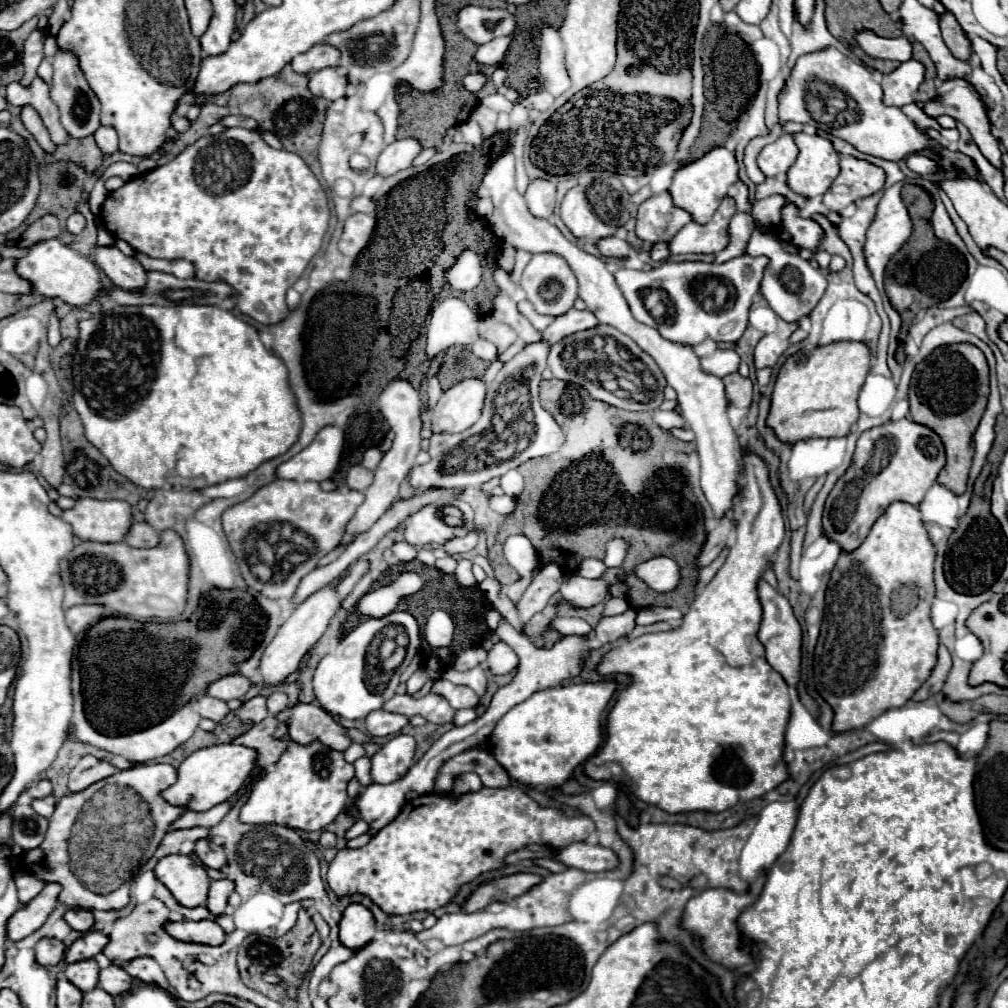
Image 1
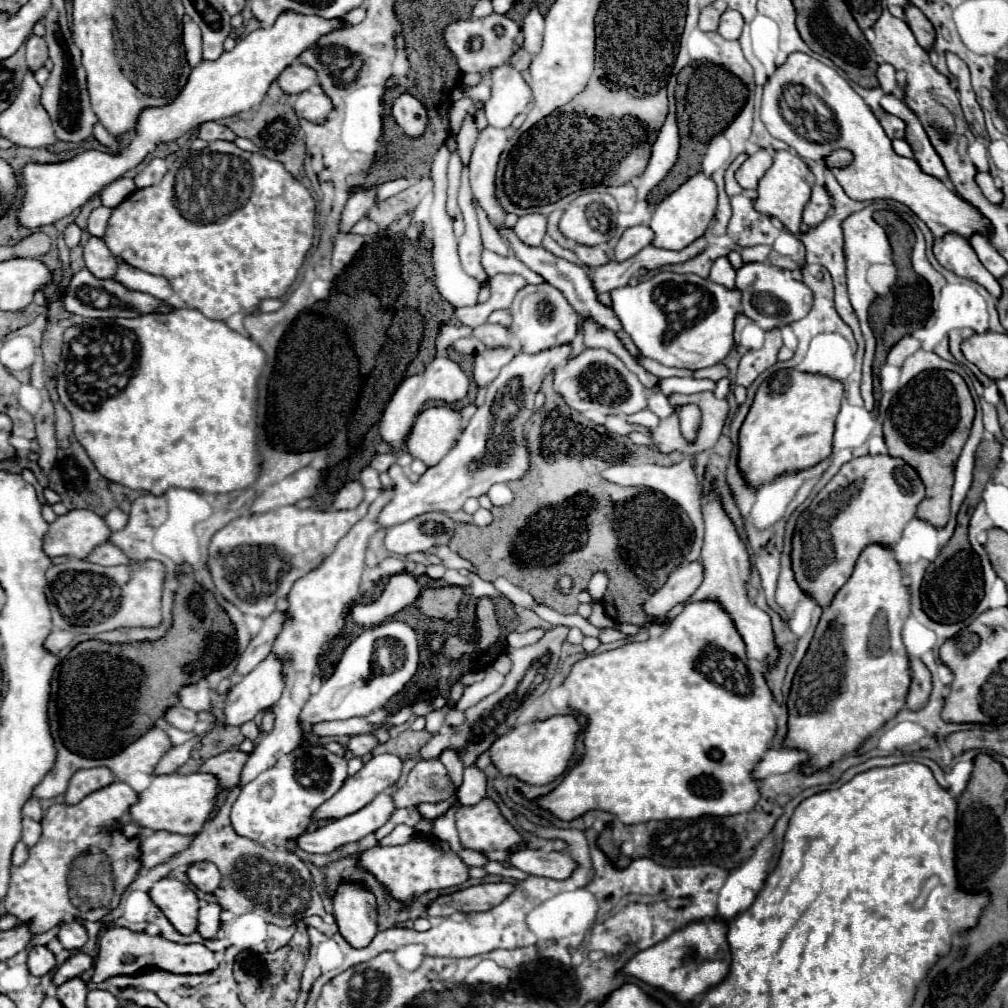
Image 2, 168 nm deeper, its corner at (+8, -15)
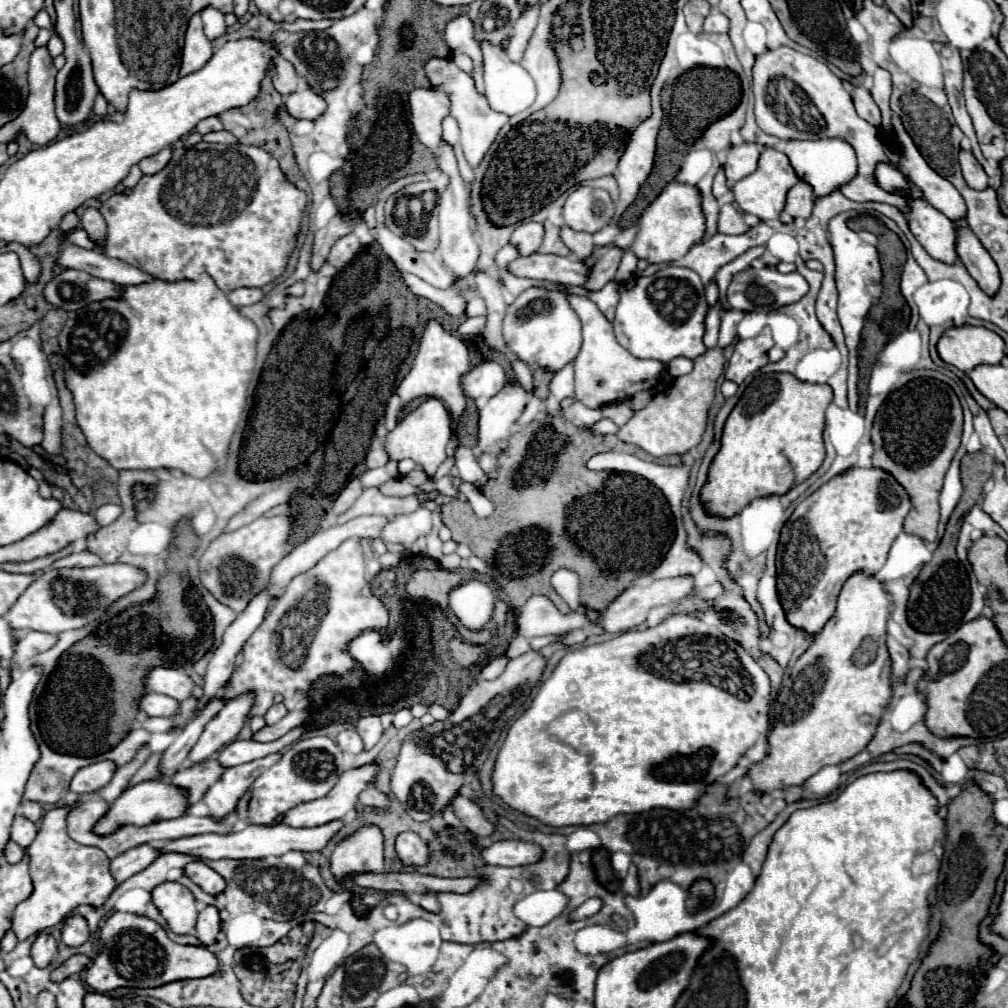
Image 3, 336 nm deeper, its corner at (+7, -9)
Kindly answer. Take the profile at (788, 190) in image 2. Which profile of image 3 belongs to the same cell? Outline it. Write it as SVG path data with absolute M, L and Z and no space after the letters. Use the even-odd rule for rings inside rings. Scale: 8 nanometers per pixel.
M772 147L764 149L758 161L758 169L740 179L732 191L734 191L734 199L740 205L740 209L744 209L746 213L758 215L762 221L778 221L780 213L784 211L784 201L788 197L788 189L792 189L792 185L796 185L800 181L800 177L796 177L796 171L792 169L788 155L782 151L776 151Z

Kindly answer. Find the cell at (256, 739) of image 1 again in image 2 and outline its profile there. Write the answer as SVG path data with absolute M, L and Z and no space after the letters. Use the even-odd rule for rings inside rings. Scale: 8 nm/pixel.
M227 751L221 755L215 755L207 759L201 767L199 773L209 773L217 777L217 785L221 789L233 789L235 783L239 781L239 771L243 769L243 763L247 761L247 753L243 751Z

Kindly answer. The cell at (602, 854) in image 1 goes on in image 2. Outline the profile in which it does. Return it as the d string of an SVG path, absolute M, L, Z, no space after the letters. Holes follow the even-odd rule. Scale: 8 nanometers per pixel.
M519 849L509 853L509 865L517 867L529 875L541 875L549 879L567 879L575 869L571 857L563 851L543 851L543 849Z

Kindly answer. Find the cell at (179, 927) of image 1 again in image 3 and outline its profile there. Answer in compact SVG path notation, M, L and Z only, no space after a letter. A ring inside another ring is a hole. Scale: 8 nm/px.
M112 913L100 929L100 953L86 971L86 983L100 993L116 987L160 987L178 979L208 977L218 971L218 959L204 945L178 945L148 917Z

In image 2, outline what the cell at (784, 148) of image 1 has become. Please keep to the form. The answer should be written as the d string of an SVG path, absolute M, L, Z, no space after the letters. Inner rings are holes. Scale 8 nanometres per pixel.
M765 149L749 155L745 159L745 163L735 173L737 183L741 187L751 187L751 191L753 191L755 189L755 183L765 175L767 167L771 167L771 159L773 159L773 155L769 151L765 151Z

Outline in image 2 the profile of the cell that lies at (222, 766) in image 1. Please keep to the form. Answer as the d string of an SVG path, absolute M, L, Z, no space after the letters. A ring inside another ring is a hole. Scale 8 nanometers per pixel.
M199 773L159 775L159 777L153 777L151 785L139 793L139 801L129 807L129 813L135 819L135 823L139 823L141 827L147 827L153 831L193 835L207 821L215 805L217 793L219 793L219 787L215 787L213 775L199 775Z

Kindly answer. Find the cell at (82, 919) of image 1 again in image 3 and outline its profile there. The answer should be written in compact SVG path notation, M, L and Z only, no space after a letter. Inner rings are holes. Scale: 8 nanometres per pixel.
M72 915L64 921L64 927L62 927L62 941L70 947L78 947L82 943L86 943L90 937L90 931L88 931L88 925L84 921L84 917L80 915Z

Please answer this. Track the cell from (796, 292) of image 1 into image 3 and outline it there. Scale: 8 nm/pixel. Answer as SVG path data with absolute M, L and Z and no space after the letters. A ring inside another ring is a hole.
M748 267L734 275L734 279L728 287L726 299L732 309L768 313L768 311L776 311L784 305L792 305L792 303L800 301L800 297L804 297L804 293L808 293L808 281L804 281L804 277L800 277L800 273L796 273L796 271L784 275L776 267L762 267L762 269Z

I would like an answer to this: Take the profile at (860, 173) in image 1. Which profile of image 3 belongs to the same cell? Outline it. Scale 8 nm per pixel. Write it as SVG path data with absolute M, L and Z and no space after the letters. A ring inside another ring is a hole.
M800 181L788 191L786 213L790 213L794 219L808 219L812 215L814 203L816 195L812 193L812 187L806 181Z

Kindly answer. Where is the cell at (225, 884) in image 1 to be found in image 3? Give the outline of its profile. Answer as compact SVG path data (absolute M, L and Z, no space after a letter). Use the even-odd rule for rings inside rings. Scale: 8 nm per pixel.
M206 905L198 913L198 923L196 923L196 935L202 945L212 945L220 933L220 917L218 909L214 905Z

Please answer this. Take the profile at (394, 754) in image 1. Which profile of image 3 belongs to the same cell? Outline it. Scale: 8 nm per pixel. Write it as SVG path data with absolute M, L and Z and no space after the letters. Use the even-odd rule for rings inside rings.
M372 761L372 763L366 763L362 767L356 767L356 769L342 773L338 783L334 785L334 789L326 797L320 797L316 801L308 801L308 803L302 803L302 805L290 809L284 817L280 817L278 823L286 823L290 827L316 827L316 825L324 825L324 823L332 821L332 819L342 819L346 813L350 813L358 807L358 795L374 783L374 777L378 775L380 769L382 769L382 765Z

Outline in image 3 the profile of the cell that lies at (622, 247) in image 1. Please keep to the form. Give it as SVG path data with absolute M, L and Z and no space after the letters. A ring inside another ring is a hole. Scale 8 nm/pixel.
M564 227L560 235L562 235L562 241L566 243L566 247L578 259L588 259L592 255L594 241L592 241L592 235L590 233L578 233L578 231L572 231L570 227Z

